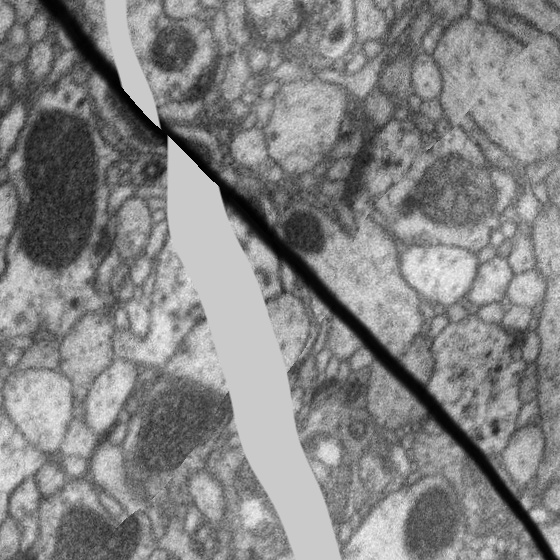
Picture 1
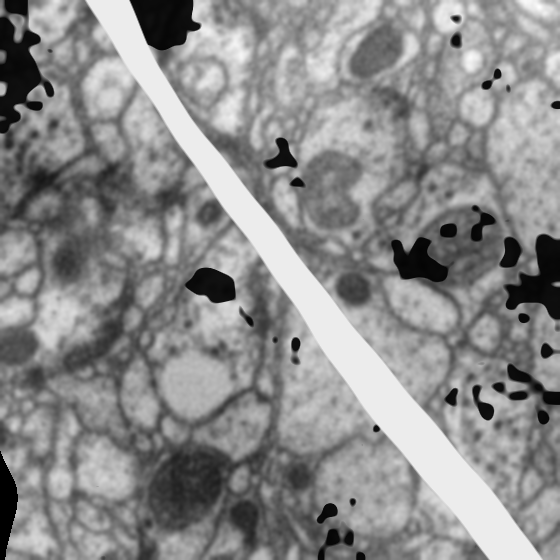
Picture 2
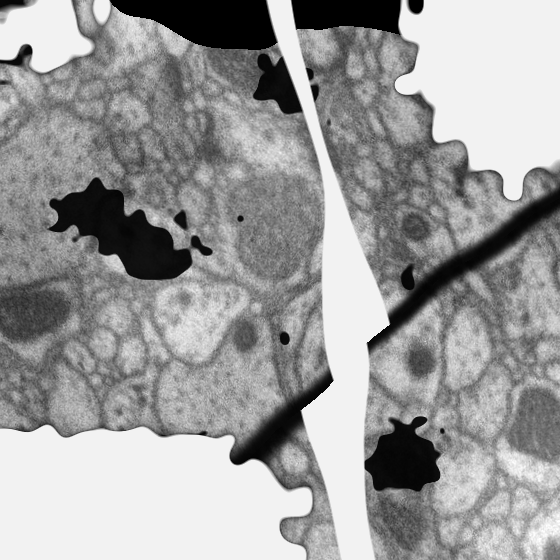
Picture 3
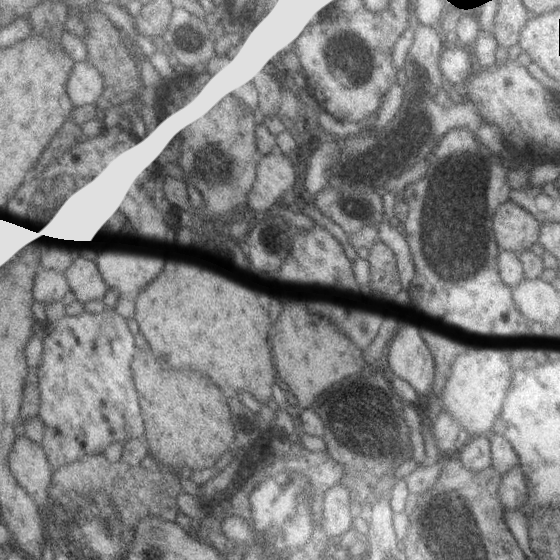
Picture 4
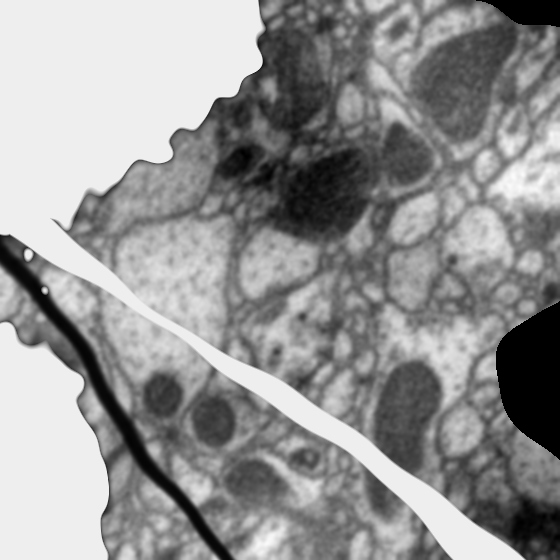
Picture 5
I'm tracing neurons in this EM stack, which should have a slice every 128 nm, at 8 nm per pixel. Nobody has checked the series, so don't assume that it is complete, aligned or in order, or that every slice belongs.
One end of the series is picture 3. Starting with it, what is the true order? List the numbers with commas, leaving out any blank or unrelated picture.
3, 2, 4, 1, 5

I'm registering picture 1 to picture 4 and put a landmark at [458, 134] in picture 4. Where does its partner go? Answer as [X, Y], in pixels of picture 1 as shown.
[67, 104]

